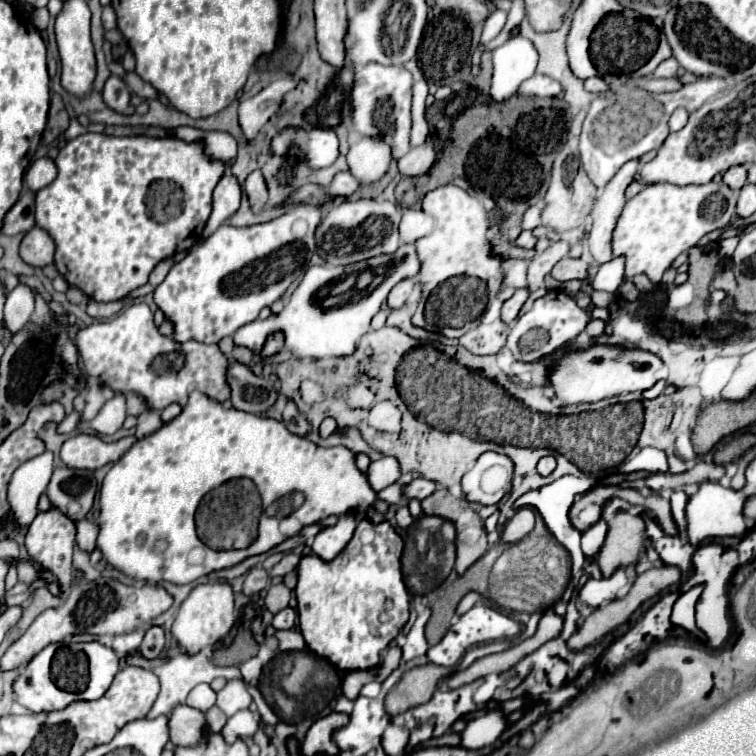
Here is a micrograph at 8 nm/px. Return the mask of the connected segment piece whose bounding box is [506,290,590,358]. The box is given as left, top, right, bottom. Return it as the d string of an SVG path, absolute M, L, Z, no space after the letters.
M550 290L546 296L534 300L532 310L528 310L526 314L522 314L520 318L516 318L516 320L512 322L510 334L508 334L508 340L506 340L506 348L508 348L514 356L522 356L522 354L520 354L520 348L518 348L518 340L520 340L528 330L532 330L532 328L542 328L542 330L548 332L548 342L538 350L540 354L536 356L536 358L542 358L542 356L546 356L546 354L552 354L556 348L564 346L566 342L574 340L574 338L586 328L588 320L590 320L590 314L588 314L586 310L582 310L582 308L576 304L576 300L574 300L572 296L568 296L564 290L558 290L558 292Z

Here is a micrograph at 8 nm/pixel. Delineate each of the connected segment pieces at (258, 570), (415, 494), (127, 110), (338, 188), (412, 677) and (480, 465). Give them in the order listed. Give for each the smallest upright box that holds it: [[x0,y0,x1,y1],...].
[[242,566,268,596],[404,478,436,500],[102,76,134,116],[328,172,360,198],[384,664,452,716],[462,452,514,504]]

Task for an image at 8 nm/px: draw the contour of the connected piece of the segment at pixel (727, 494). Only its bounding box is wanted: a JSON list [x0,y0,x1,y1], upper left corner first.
[686,482,746,546]

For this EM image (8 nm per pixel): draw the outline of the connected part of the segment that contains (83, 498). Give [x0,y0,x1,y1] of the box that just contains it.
[46,466,98,520]

